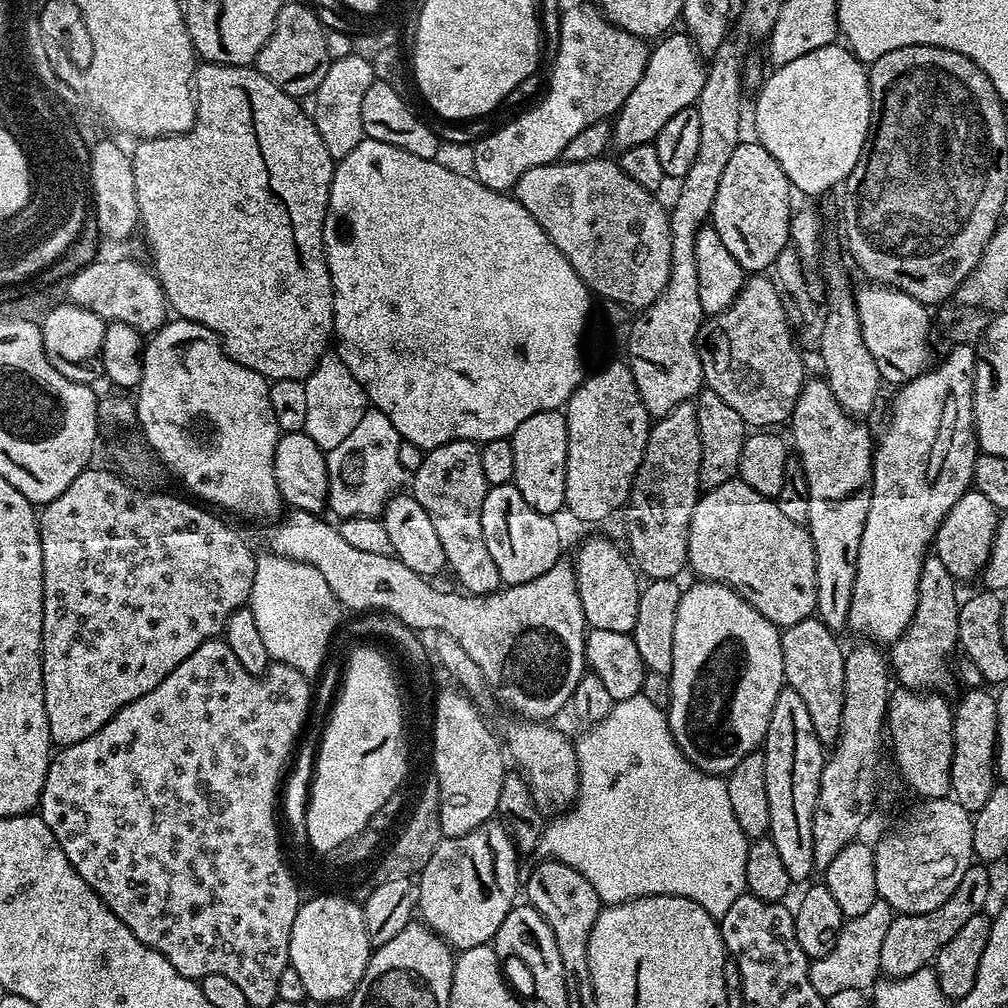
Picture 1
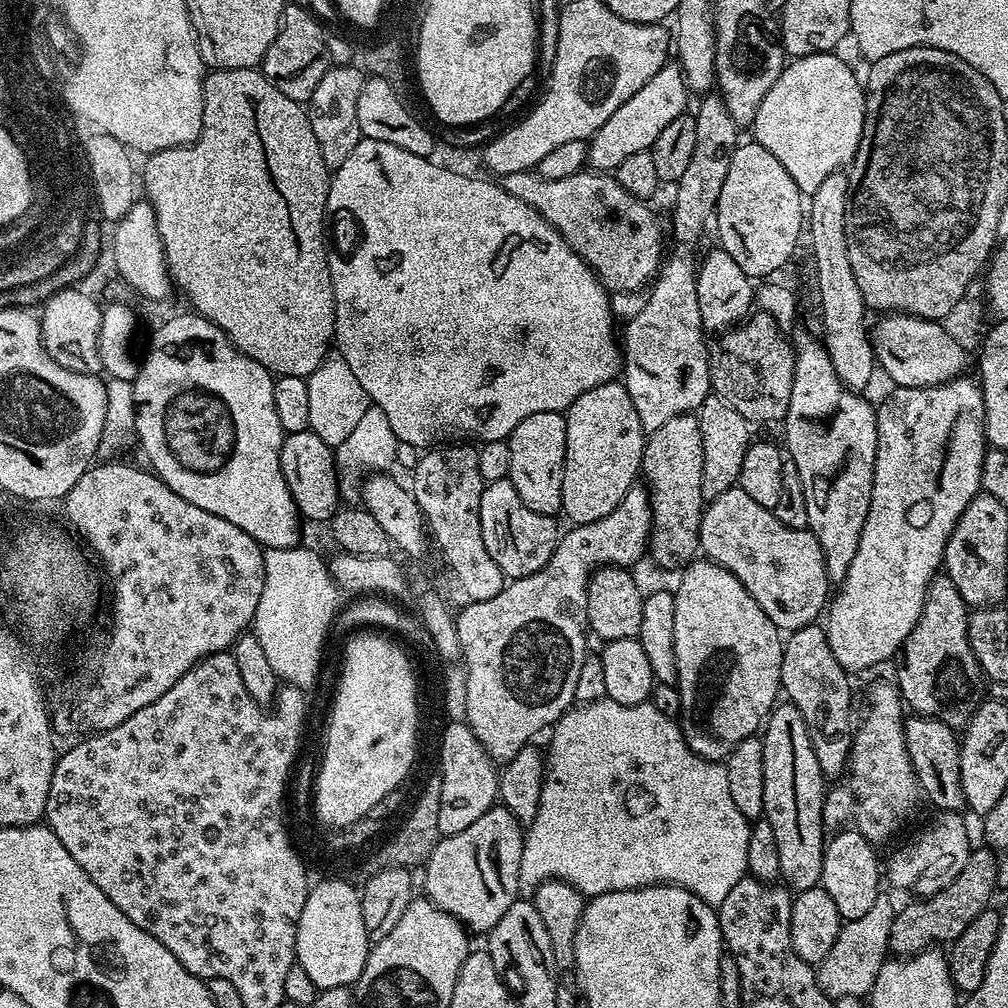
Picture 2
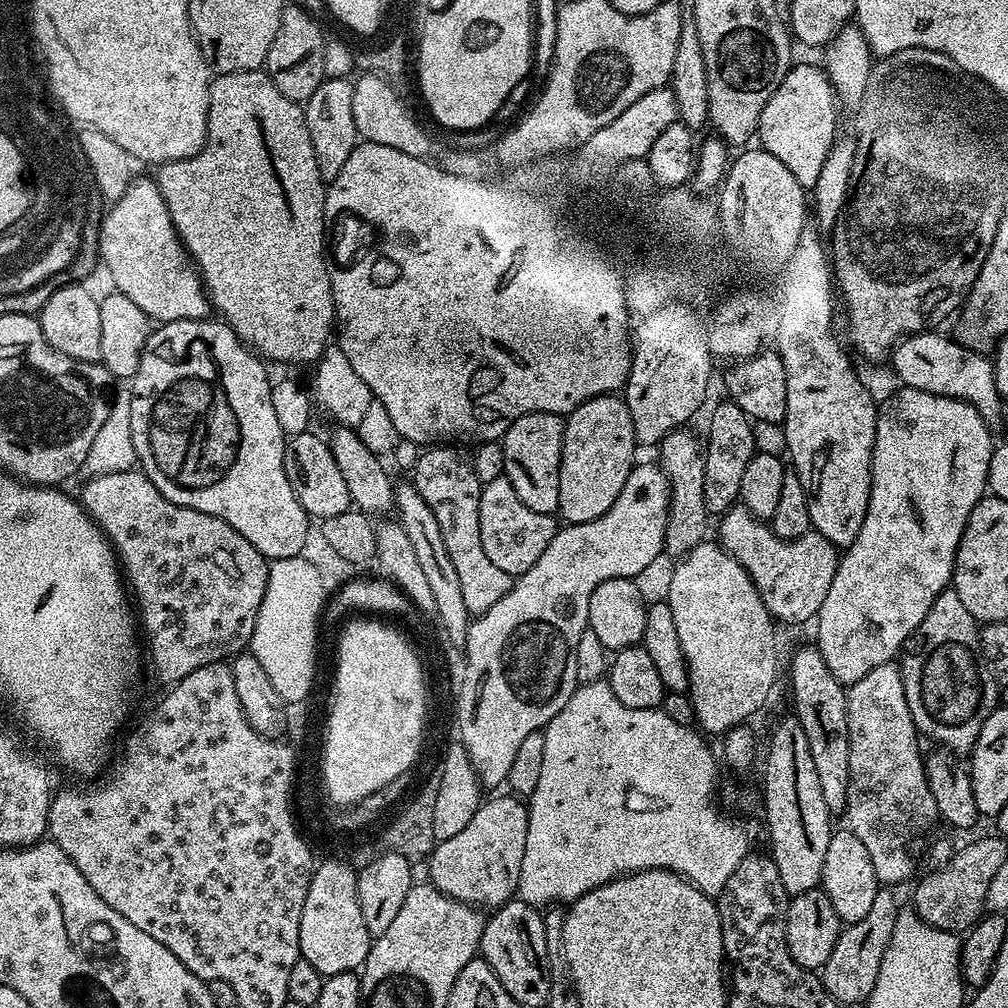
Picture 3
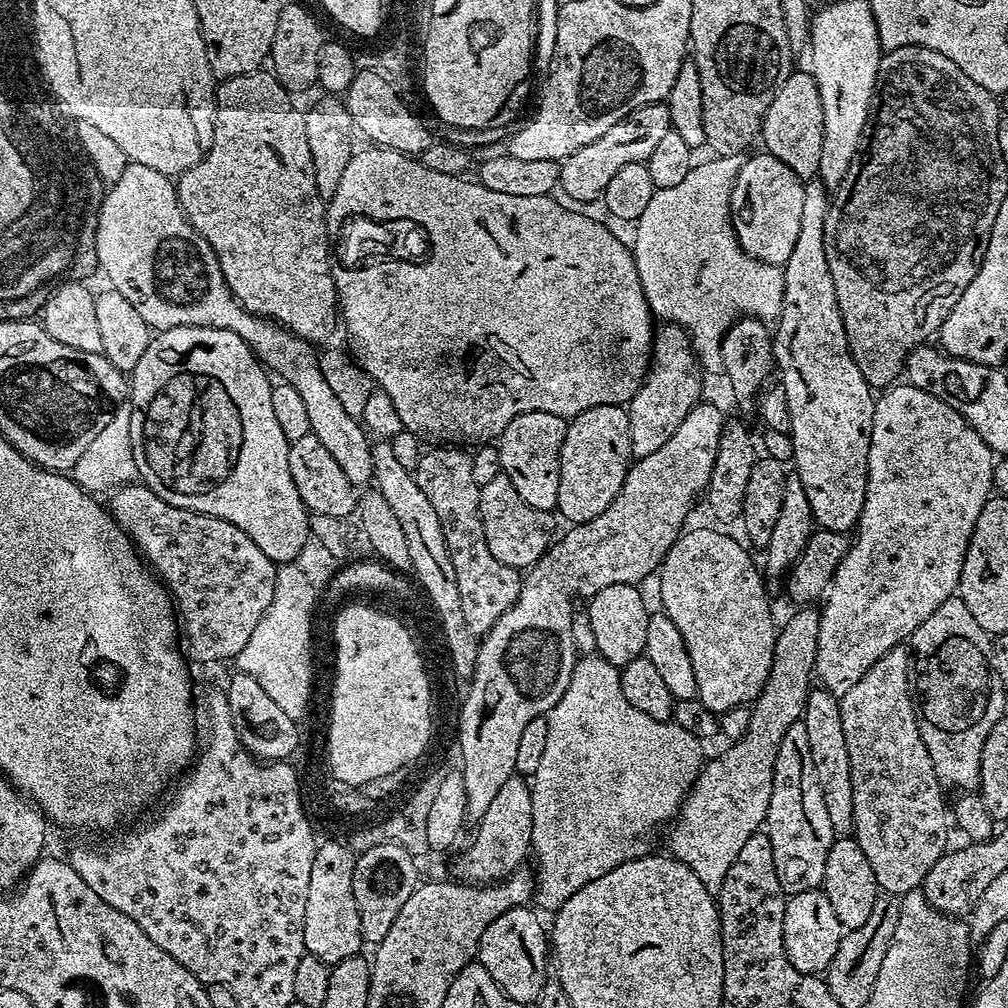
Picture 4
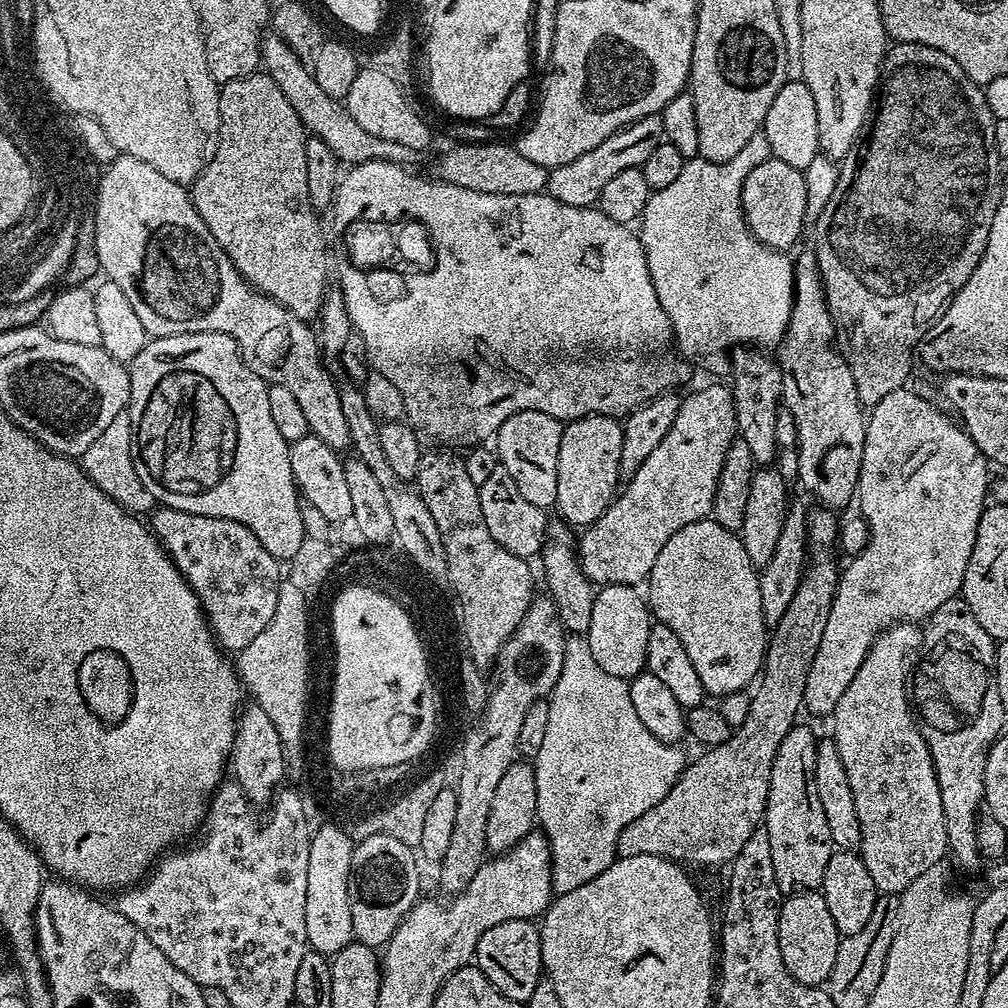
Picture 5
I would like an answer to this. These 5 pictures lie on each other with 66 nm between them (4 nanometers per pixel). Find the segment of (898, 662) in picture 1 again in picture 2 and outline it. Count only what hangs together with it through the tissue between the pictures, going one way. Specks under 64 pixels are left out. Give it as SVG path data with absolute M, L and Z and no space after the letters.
M938 574L932 579L928 588L928 598L924 601L924 609L902 649L904 665L896 672L894 683L900 689L900 699L915 715L929 716L932 720L940 720L946 726L960 730L968 723L968 719L976 713L978 705L986 699L986 677L974 658L974 650L970 650L968 637L968 603L958 594L958 586L950 582L947 574Z

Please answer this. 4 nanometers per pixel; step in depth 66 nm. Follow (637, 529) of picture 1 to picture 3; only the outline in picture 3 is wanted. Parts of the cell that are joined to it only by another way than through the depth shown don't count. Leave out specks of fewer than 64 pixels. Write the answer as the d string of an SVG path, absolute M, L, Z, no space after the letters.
M677 430L663 440L658 446L658 463L664 475L670 481L670 503L668 521L666 522L666 538L664 552L672 558L685 556L694 546L704 539L704 527L710 521L710 514L704 505L702 494L702 478L704 477L704 453L702 444L688 433L688 430Z

